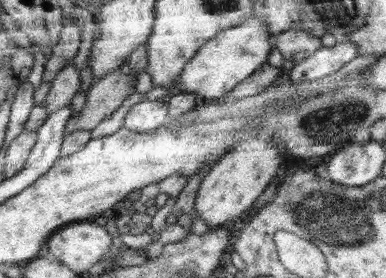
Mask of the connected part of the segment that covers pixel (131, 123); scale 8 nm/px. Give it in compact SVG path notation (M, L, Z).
M148 100L138 102L131 107L125 116L123 127L135 132L156 130L168 118L168 108L165 100Z

